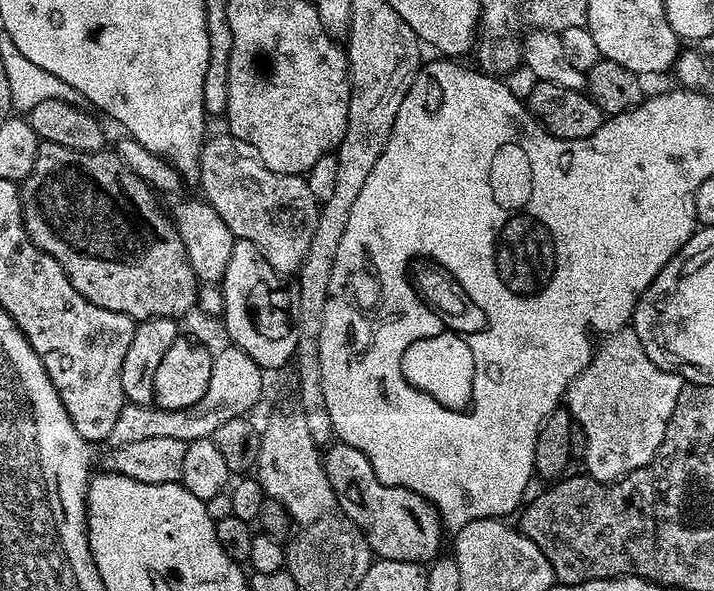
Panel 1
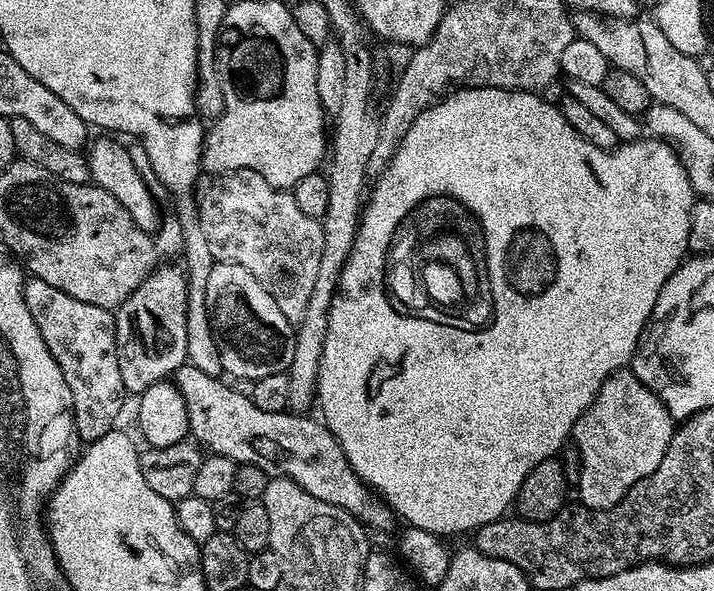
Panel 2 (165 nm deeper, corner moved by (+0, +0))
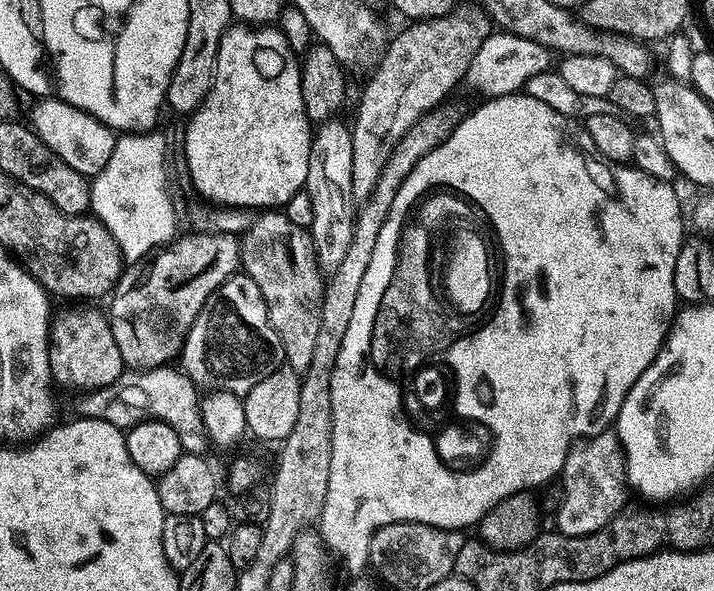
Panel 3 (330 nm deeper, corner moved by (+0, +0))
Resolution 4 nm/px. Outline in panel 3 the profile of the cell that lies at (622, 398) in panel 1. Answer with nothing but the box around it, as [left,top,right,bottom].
[555,430,630,536]

